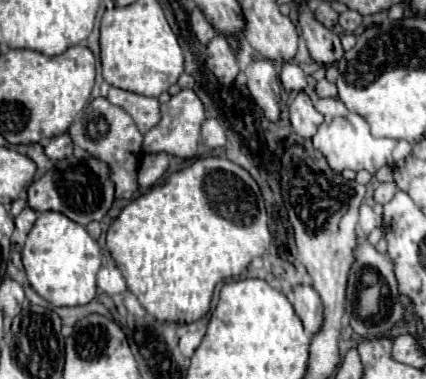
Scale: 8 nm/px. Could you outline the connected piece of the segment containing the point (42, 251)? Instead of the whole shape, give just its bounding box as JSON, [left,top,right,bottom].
[22,212,102,306]

